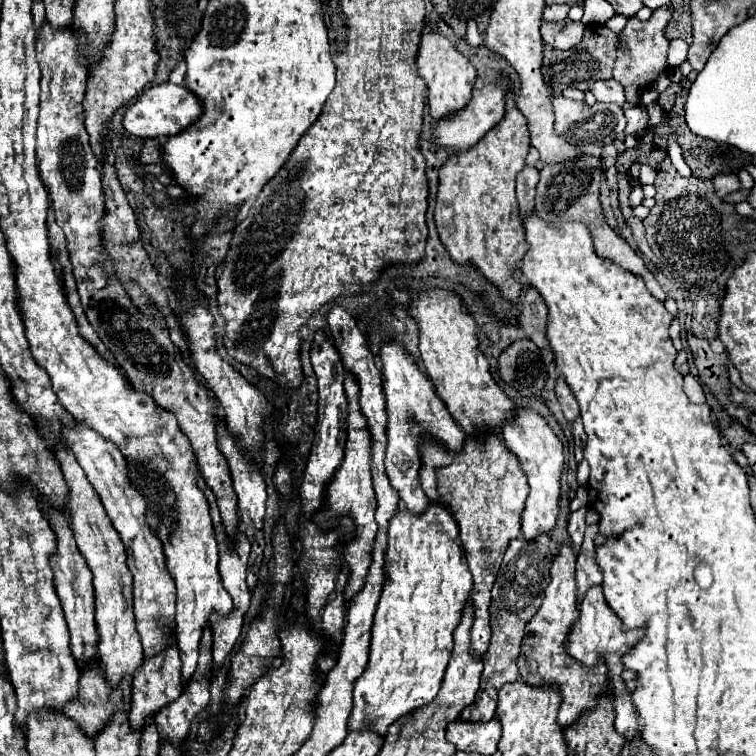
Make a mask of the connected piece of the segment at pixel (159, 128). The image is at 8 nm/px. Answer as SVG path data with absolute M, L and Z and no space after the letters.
M162 83L162 85L150 87L142 95L138 95L136 101L126 107L126 115L124 115L122 123L128 133L142 137L142 139L172 137L172 135L184 131L184 127L190 127L194 121L198 121L198 117L202 113L204 113L202 101L192 91L188 91L188 87L174 85L174 83Z

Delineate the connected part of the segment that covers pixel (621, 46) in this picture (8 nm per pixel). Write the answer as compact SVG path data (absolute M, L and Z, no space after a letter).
M662 7L652 13L648 21L640 21L638 17L628 19L626 27L618 33L618 51L614 61L614 79L624 85L626 101L630 105L638 105L640 93L650 89L654 79L668 71L668 39L664 37L664 27L670 21L672 7Z

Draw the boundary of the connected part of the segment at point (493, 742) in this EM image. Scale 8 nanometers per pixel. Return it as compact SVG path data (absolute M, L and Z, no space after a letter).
M456 719L446 727L446 739L454 743L456 749L482 755L492 755L496 751L500 733L502 727L498 727L498 719L486 723L462 723L462 719Z

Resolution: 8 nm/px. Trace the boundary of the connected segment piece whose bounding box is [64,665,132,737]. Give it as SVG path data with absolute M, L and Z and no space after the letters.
M94 665L90 671L84 671L80 675L80 691L78 697L64 707L64 715L78 723L80 731L86 731L86 737L96 737L98 731L102 731L114 717L116 711L130 711L130 677L122 679L118 687L110 687L102 673L98 671L98 665Z

